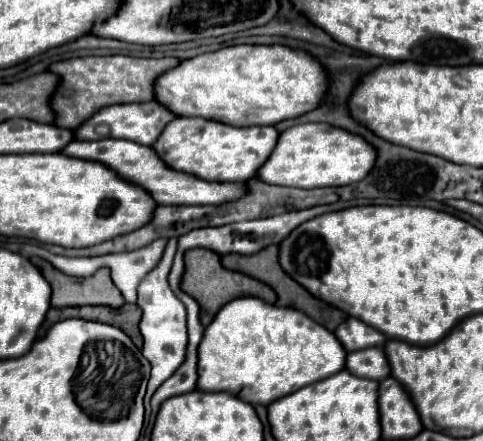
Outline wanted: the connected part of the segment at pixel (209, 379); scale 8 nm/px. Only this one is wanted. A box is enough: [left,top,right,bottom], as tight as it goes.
[198,296,346,404]

